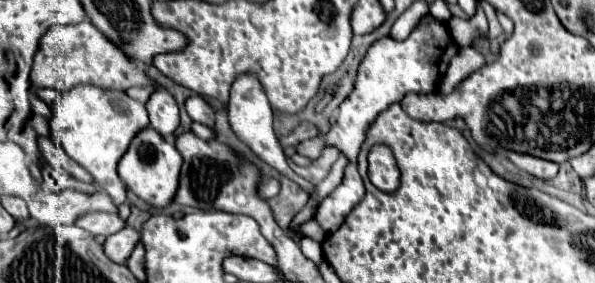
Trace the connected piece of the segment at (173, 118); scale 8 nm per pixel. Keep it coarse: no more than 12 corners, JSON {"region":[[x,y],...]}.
{"region":[[157,89],[147,101],[151,127],[171,135],[179,107],[171,93]]}

